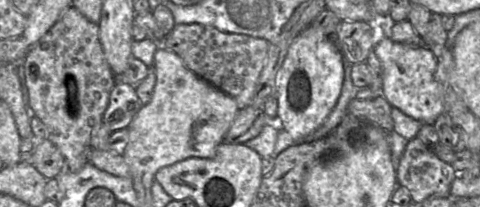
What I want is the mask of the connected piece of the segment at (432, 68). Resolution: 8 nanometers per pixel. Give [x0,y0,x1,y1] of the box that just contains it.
[373,26,444,125]

